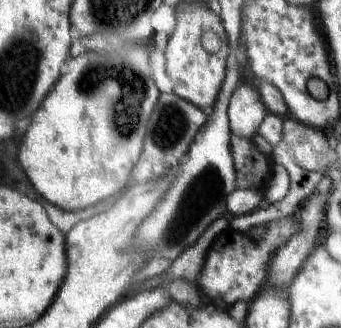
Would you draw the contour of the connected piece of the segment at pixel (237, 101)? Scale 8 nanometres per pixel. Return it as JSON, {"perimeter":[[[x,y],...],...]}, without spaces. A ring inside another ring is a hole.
{"perimeter":[[[242,82],[227,102],[227,120],[231,134],[251,139],[267,113],[260,92],[251,84]]]}

